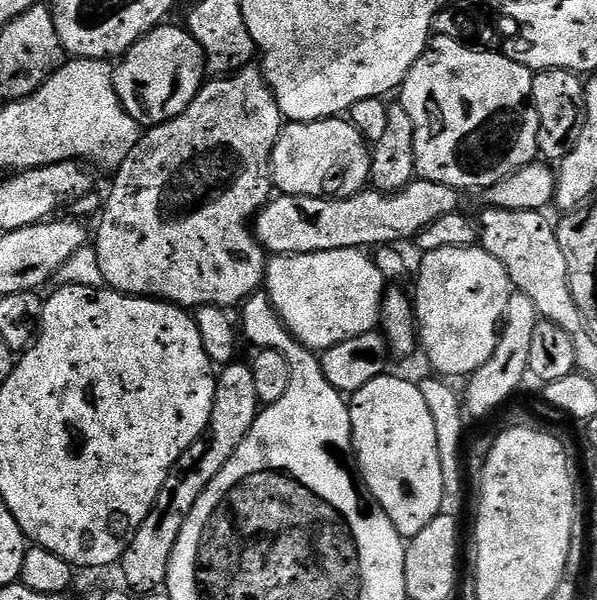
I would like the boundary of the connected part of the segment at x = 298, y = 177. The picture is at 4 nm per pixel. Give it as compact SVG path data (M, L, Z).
M347 118L284 123L271 155L271 176L284 196L325 196L337 200L356 196L371 179L369 141Z

